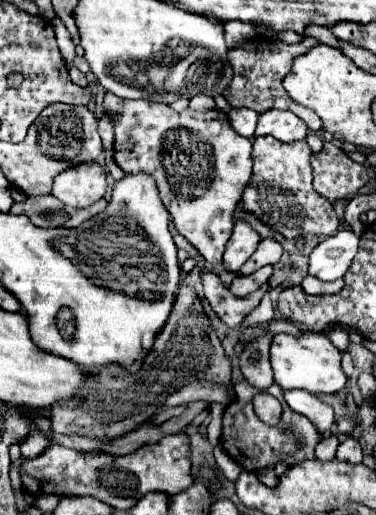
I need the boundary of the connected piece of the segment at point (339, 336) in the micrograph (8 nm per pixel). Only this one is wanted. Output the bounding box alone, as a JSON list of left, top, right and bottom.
[325,325,349,351]

